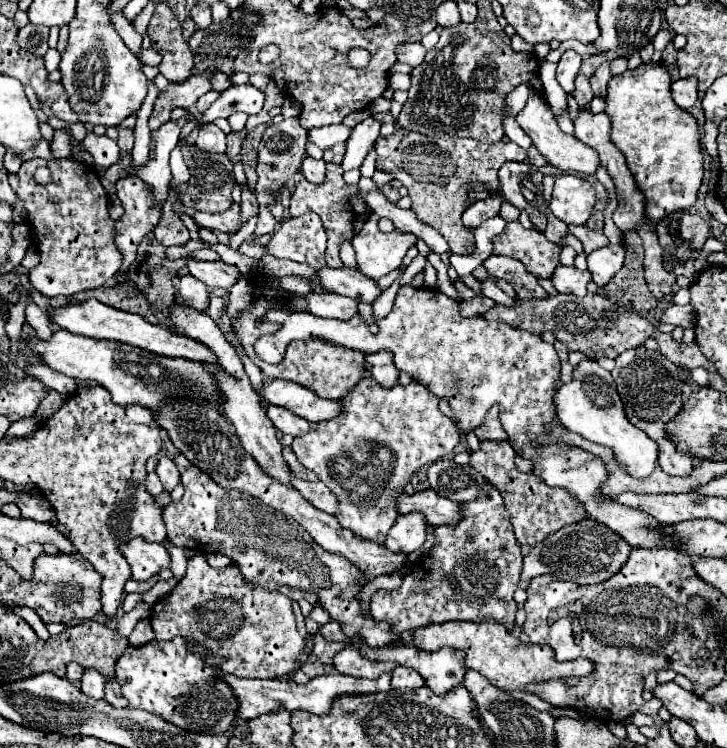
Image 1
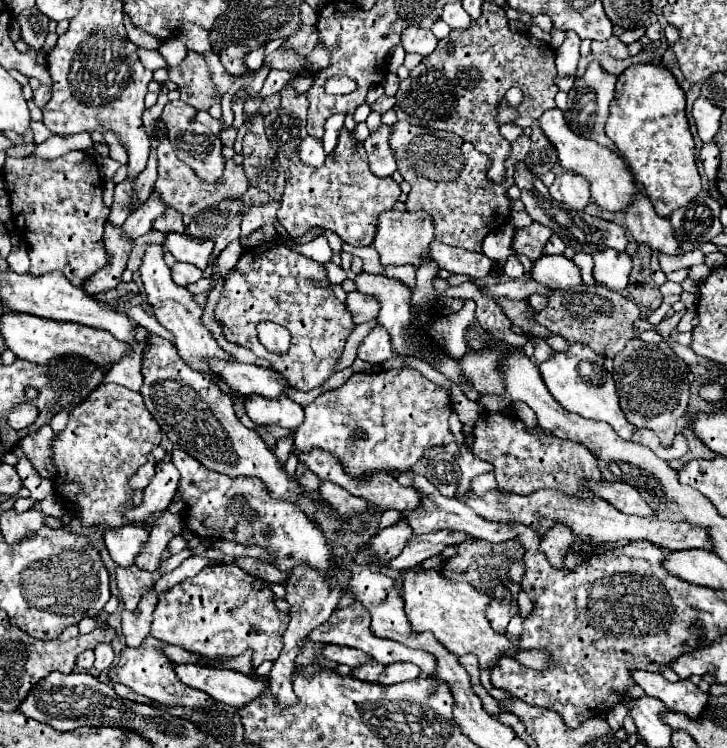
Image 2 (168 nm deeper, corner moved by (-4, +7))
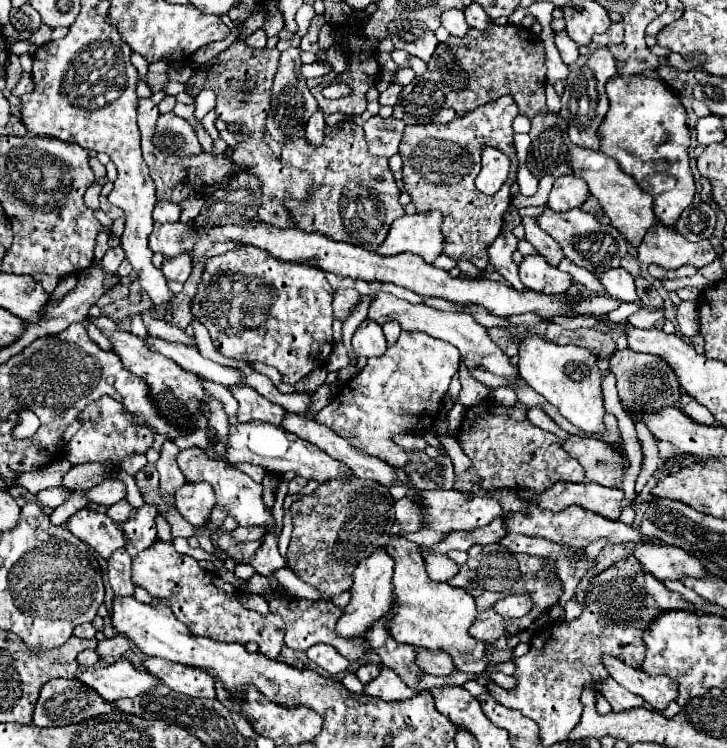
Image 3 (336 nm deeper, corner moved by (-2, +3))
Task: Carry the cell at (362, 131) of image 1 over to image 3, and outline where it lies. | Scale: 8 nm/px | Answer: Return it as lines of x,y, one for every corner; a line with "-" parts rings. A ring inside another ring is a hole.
393,83
387,91
381,93
381,97
379,97
379,105
391,105
391,107
393,107
393,105
397,103
397,99
399,99
401,89
403,89
401,83

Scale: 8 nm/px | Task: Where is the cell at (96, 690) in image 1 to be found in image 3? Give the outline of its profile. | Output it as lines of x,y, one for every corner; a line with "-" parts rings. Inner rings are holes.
121,633
111,639
105,639
97,645
97,651
101,657
113,657
113,659
119,659
127,649
129,649
129,639

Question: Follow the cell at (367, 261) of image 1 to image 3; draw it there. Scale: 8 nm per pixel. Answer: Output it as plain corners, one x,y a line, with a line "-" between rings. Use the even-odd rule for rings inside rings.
437,211
403,215
395,219
387,239
377,249
379,255
399,255
415,253
421,255
427,263
433,263
443,253
443,233
441,233
441,215

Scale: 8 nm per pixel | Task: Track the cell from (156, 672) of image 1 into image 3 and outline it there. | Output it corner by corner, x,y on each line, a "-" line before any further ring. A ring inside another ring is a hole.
117,661
107,667
89,667
77,675
77,681
97,691
97,695
109,703
121,697
137,697
155,687
159,681
143,669
135,669
129,661

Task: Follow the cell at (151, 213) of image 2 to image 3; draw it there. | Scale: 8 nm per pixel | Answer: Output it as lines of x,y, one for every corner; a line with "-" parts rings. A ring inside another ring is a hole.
117,247
117,249
109,249
109,251
105,253
105,257
101,259
101,269
103,269
107,275
115,275
119,263
123,261
123,257
125,257
125,253
123,253
121,247

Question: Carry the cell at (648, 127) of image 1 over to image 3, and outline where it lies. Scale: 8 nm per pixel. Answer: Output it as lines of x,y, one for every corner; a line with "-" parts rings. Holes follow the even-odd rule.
617,75
607,83
607,97
609,97
609,111
603,119
603,123
597,129
601,147
605,155
613,157
621,171
631,175
637,185
647,191
653,197
653,209
661,225
675,227
679,215
683,209
687,209
695,195
695,181
689,167
689,125
687,125
687,113
681,105
679,97
673,95
661,79
647,77
647,75

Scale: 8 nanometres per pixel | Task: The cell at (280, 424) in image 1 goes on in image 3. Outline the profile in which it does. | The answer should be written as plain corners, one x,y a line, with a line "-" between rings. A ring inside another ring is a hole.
233,385
229,387
231,395
237,399
239,409
237,409
237,421
247,423
247,421
265,421
273,425
281,425
281,419
285,415
285,409
267,401
261,397
255,389
247,385

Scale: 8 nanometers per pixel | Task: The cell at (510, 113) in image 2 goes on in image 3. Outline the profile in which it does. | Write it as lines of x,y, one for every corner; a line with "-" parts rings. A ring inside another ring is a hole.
503,95
489,101
463,117
455,117
449,123
427,123
405,127
405,135
399,145
403,157
403,183
411,195
417,211
437,209
443,213
445,231
445,255
455,261
471,261
477,269
485,271
489,265
487,247
497,239
503,227
503,213
511,203
509,187
517,177
517,153
513,147
513,119
519,115
519,107
511,95
-
489,145
503,151
511,159
511,169
505,185
491,197
475,189
475,177
479,175
481,149

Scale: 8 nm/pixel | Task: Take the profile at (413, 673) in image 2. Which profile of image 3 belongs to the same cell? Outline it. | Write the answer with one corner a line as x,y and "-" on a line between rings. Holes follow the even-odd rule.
383,667
381,673
363,687
363,693
369,697
383,699
383,701
403,701
403,699
415,697
429,685
431,685
429,677
425,675
425,677
421,677
417,687
407,687
395,671
389,671
389,667

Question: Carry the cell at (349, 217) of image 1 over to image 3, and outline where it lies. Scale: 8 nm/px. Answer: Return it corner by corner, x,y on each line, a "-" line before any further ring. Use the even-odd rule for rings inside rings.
351,119
327,125
323,145
311,145
307,137
287,141
283,145
281,161
299,171
309,171
315,179
311,201
305,207
287,199
295,225
307,233
315,231
333,241
345,241
375,251
385,241
391,223
405,215
403,205
399,203
401,191
395,185
387,159
369,155
363,127
355,125

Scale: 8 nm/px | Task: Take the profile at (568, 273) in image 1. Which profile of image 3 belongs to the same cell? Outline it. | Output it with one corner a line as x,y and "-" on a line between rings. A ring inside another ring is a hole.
541,255
523,257
519,265
519,277
527,289
539,291
545,295
565,293
571,287
571,277
559,271
557,267
551,267
549,263
545,263

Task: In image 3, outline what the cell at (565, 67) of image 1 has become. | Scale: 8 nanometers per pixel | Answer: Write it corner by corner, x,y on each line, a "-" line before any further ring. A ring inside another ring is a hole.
557,31
557,33
555,33
555,47
559,49
559,55
561,55
561,59
563,59
567,65
571,65
571,63
577,61
579,51
577,51
577,45
569,39
567,31

